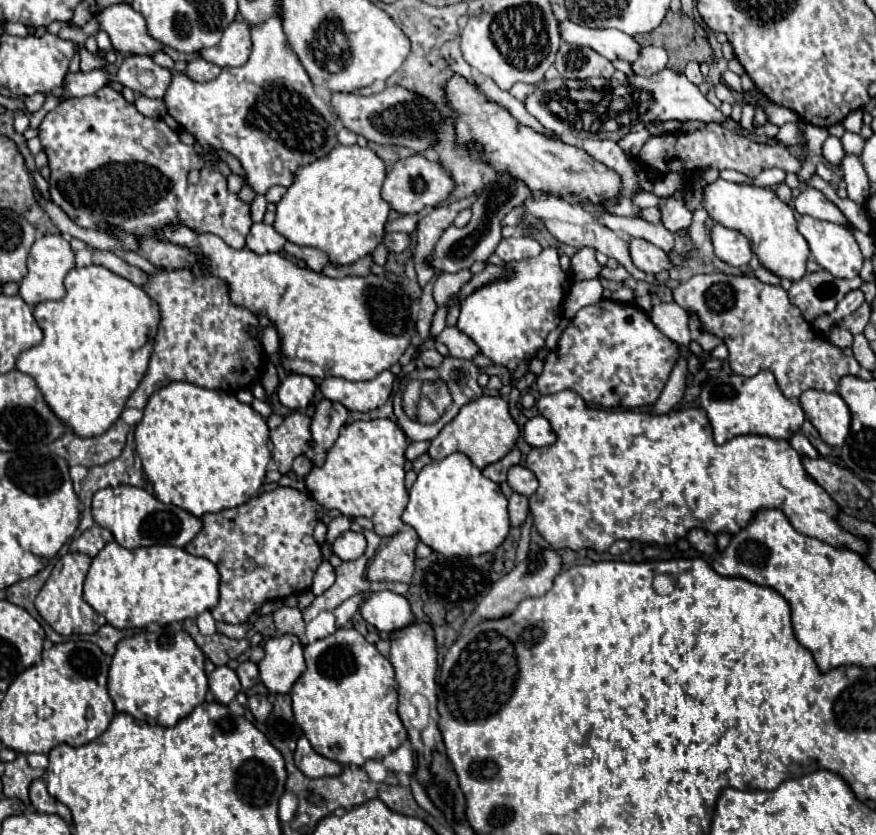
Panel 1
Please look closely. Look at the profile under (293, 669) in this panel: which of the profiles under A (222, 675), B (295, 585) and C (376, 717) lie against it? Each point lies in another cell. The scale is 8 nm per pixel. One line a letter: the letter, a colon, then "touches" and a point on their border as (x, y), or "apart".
A: apart
B: apart
C: touches (301, 672)

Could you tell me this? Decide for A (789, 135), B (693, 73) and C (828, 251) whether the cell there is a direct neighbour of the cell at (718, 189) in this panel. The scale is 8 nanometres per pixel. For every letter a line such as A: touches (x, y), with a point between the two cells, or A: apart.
A: apart
B: apart
C: touches (803, 237)

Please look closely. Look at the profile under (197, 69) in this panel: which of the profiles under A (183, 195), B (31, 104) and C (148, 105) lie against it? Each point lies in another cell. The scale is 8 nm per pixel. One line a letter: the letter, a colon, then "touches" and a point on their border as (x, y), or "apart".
A: apart
B: apart
C: apart

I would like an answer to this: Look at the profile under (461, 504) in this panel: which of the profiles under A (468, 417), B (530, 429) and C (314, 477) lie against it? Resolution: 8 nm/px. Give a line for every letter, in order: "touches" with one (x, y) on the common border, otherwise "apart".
A: touches (464, 454)
B: apart
C: touches (404, 509)

